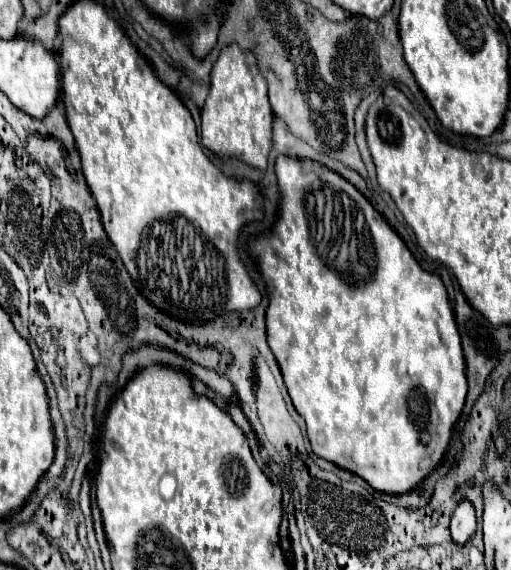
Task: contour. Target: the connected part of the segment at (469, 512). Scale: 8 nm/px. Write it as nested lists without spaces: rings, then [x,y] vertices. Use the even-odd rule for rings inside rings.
[[[460,501],[458,509],[452,513],[450,531],[452,531],[452,539],[458,545],[468,543],[470,535],[476,531],[476,513],[474,513],[470,501]]]

